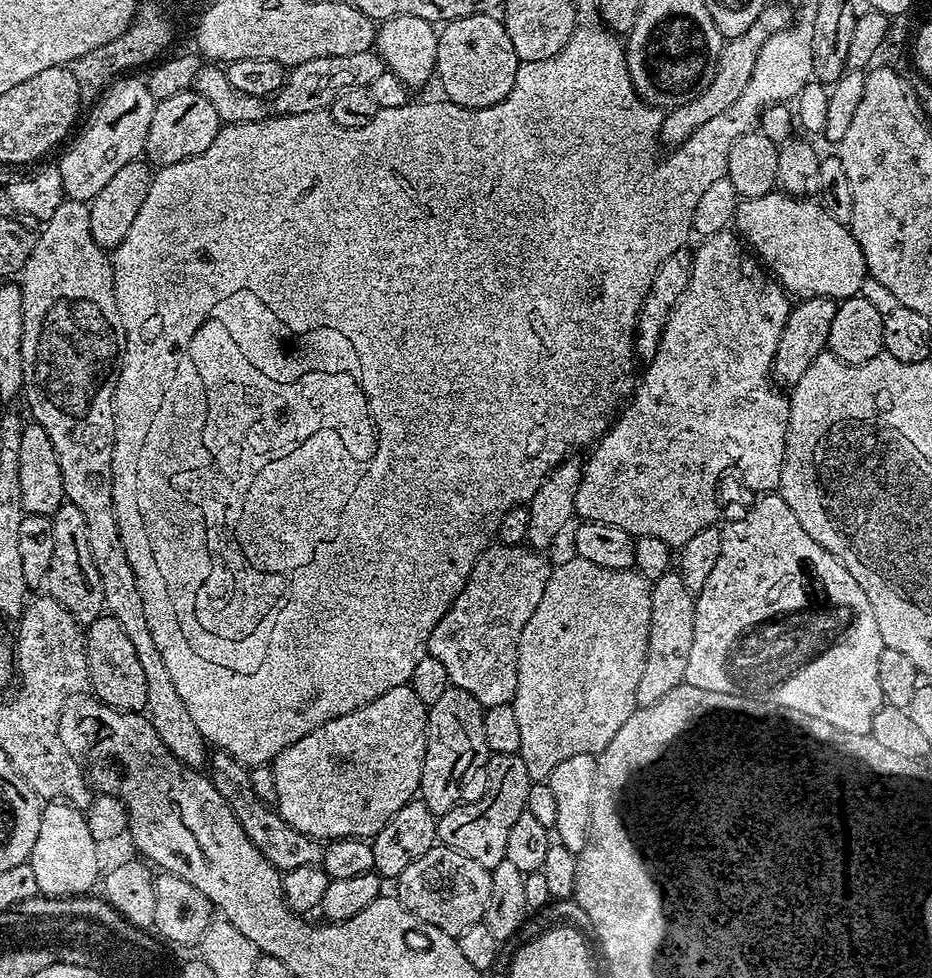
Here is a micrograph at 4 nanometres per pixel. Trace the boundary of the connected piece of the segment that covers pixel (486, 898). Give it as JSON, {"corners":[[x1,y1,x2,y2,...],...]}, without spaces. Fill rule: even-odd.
{"corners":[[437,846,402,870,402,874,394,881,394,896,407,912,422,922,438,926,438,930,458,937,462,930,466,930,466,926,483,921,486,902,490,902,491,881,491,871,466,858,466,854]]}

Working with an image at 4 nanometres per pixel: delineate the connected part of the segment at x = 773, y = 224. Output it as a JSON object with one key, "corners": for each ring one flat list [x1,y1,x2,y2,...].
{"corners":[[778,190,753,200,741,199,735,205,734,224,752,243,759,263,789,297,827,298,839,302,857,295,858,249,849,229,835,224,819,203,807,204,806,201]]}

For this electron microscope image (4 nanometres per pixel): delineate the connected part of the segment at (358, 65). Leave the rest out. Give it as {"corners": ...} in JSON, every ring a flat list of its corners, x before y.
{"corners":[[371,51,342,54,330,58,310,58,310,62,291,65,287,69,284,83,276,89,270,100,270,108,277,116,297,116,307,112,327,109,334,98,347,88,365,88,374,83,386,69]]}

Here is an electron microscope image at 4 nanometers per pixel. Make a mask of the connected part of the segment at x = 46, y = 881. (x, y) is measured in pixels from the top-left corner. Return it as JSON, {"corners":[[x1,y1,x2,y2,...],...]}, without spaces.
{"corners":[[67,802,45,803,40,809,38,836,34,838,30,857,40,892,51,898,71,898,91,893,102,876,96,848,98,842,90,834,85,813,79,807]]}

